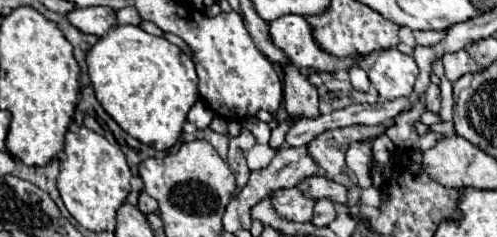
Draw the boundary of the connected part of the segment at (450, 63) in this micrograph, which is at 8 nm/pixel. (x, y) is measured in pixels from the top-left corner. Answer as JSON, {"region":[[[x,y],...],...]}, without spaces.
{"region":[[[455,51],[443,55],[443,65],[445,65],[445,75],[449,81],[457,81],[465,73],[477,73],[481,67],[467,55],[467,51]]]}

